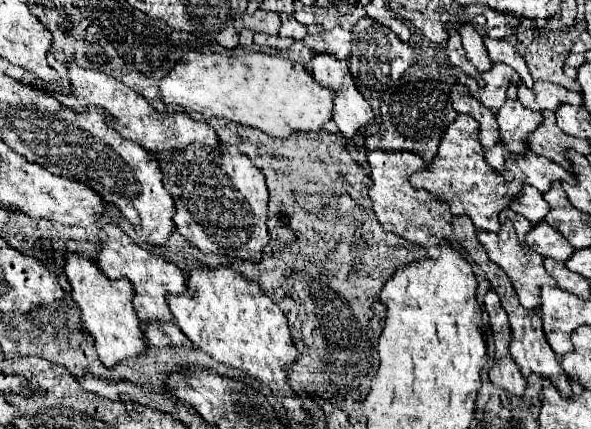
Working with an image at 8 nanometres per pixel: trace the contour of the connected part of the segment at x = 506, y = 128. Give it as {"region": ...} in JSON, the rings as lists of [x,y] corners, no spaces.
{"region":[[[511,87],[507,93],[507,101],[495,111],[495,117],[501,131],[501,145],[505,145],[505,149],[515,155],[525,153],[527,147],[523,139],[533,129],[537,129],[537,125],[541,123],[541,113],[525,109],[517,99],[517,87]]]}

